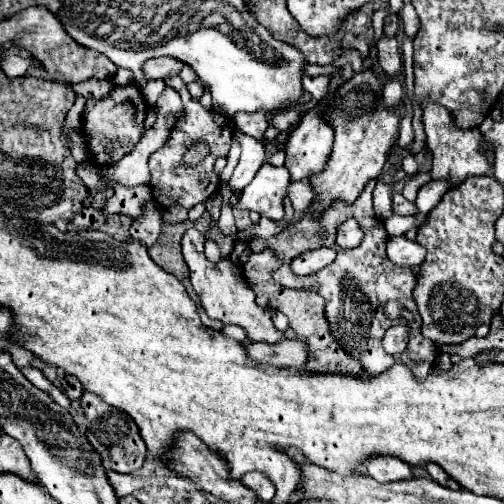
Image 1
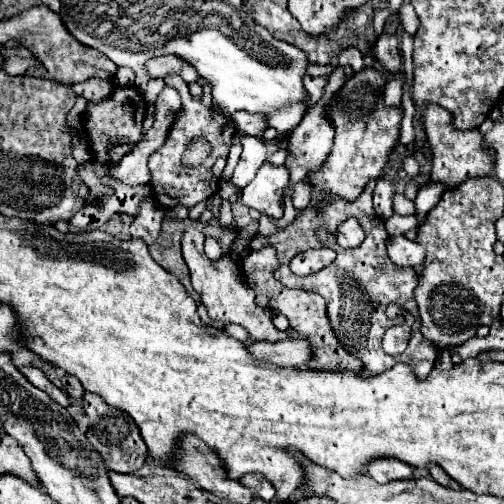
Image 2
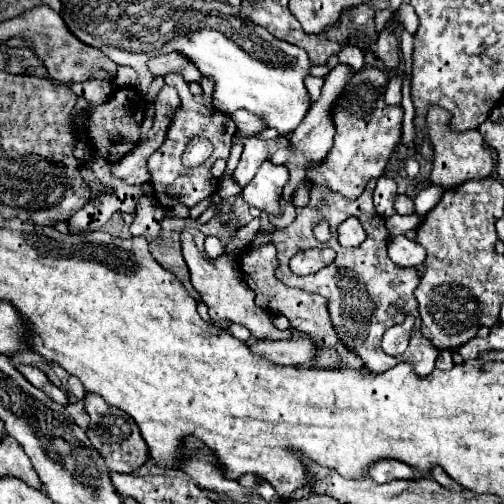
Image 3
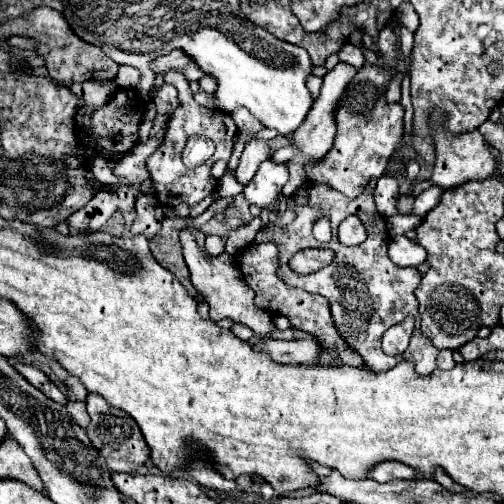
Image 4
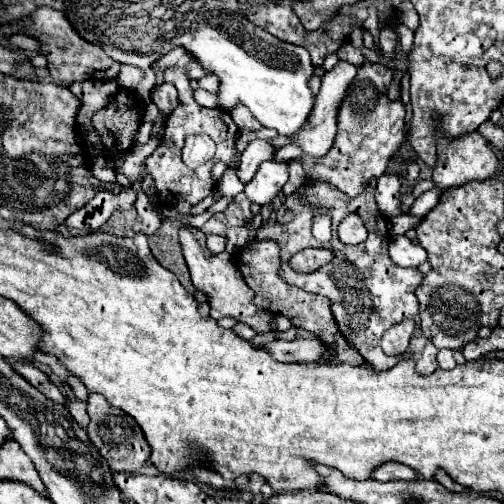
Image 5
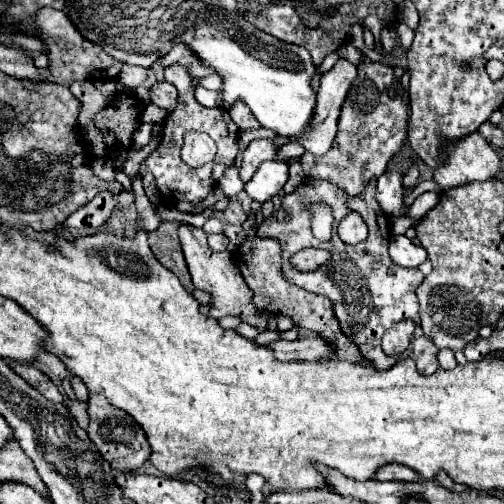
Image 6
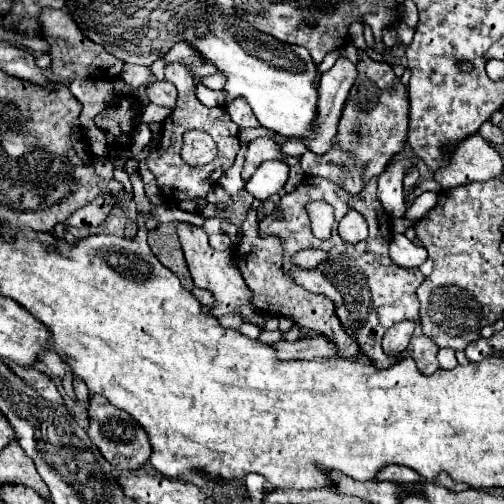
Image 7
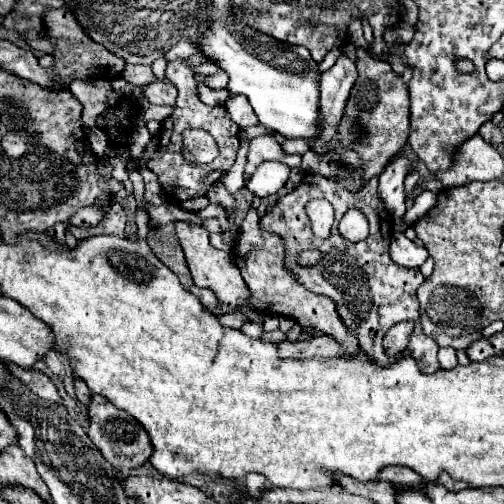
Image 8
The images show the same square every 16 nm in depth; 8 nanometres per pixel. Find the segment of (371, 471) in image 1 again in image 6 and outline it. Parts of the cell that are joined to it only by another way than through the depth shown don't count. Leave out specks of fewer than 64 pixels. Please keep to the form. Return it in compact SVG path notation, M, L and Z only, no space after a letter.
M384 464L374 472L374 480L388 482L388 480L420 480L412 468L406 468L404 464Z

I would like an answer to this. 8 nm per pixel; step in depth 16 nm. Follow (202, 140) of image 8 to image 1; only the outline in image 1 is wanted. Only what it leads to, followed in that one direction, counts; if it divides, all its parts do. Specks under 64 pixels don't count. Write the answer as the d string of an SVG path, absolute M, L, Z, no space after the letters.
M196 144L196 146L192 146L192 148L184 154L184 162L186 162L186 164L198 164L198 162L204 160L206 154L208 154L208 148L206 148L204 144Z

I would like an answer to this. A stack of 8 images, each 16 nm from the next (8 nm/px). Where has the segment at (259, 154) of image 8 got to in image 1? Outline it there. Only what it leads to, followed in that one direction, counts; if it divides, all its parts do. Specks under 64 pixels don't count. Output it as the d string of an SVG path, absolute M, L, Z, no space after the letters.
M238 130L234 132L234 138L240 142L242 146L242 156L240 156L240 162L238 166L234 168L234 174L232 178L228 180L228 186L232 192L242 192L250 182L252 178L256 176L258 168L264 164L264 144L254 140L252 136L246 136L246 134L240 134Z

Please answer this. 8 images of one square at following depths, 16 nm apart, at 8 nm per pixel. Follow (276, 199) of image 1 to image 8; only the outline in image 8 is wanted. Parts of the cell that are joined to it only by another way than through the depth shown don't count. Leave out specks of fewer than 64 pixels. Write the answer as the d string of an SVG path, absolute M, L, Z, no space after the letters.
M264 162L256 168L252 178L246 182L246 190L258 198L276 194L288 180L290 166L284 162Z

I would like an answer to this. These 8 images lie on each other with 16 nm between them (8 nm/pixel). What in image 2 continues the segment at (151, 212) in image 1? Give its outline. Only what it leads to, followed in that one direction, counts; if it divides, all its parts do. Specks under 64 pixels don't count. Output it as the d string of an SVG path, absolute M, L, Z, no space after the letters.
M148 198L140 206L140 214L134 218L130 226L130 236L144 240L148 246L158 238L160 224L162 224L164 212L158 212L158 204L154 198Z

